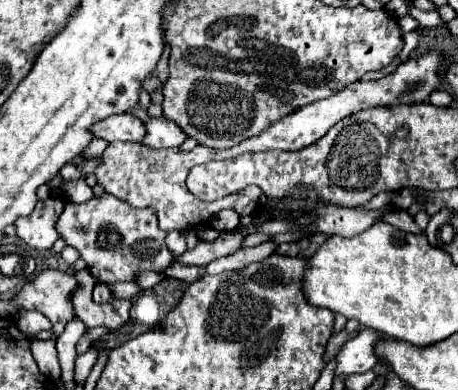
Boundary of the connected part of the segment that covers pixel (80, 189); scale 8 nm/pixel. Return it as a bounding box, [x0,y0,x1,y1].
[62,178,94,203]

